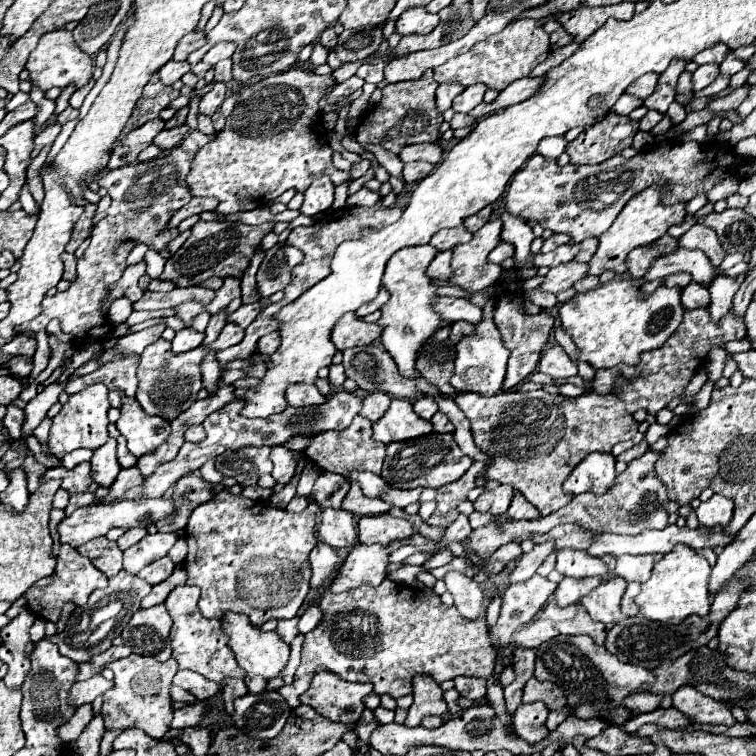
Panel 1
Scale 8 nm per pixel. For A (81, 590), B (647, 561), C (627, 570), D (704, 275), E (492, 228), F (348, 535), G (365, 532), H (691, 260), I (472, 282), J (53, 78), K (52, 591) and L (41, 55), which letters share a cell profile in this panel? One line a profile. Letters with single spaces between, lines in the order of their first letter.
A K
B C
D H
E I
F
G
J L

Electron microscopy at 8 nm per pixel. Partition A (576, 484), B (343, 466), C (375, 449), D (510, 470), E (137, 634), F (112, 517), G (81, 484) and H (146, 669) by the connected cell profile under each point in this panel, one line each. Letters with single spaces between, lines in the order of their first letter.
A
B C
D
E
F
G
H

